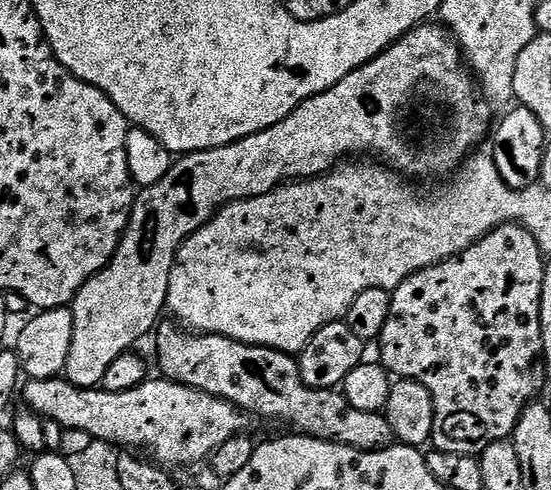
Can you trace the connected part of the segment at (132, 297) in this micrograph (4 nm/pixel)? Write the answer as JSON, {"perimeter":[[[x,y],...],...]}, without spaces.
{"perimeter":[[[423,23],[406,32],[400,40],[388,46],[376,59],[372,59],[368,63],[361,65],[356,71],[352,71],[352,75],[344,75],[344,79],[340,79],[340,83],[336,83],[336,87],[332,87],[315,97],[309,97],[304,103],[300,103],[296,107],[296,111],[292,111],[292,115],[288,115],[280,123],[276,123],[256,135],[248,135],[236,143],[228,143],[219,149],[206,149],[203,153],[188,153],[179,156],[175,160],[173,167],[168,171],[168,175],[164,175],[164,179],[160,179],[160,183],[141,190],[133,198],[130,222],[126,225],[126,230],[122,232],[122,240],[118,242],[118,250],[114,252],[110,261],[95,277],[90,277],[86,280],[82,290],[74,296],[72,302],[74,311],[72,347],[68,351],[68,363],[66,364],[64,374],[65,380],[71,381],[73,385],[81,389],[99,388],[104,379],[104,371],[108,371],[108,367],[112,367],[112,362],[120,355],[131,352],[137,346],[134,344],[141,337],[147,336],[146,338],[149,338],[155,332],[156,326],[164,317],[168,283],[174,270],[174,263],[179,258],[178,248],[186,241],[189,241],[197,229],[209,223],[217,215],[219,209],[223,209],[224,206],[232,201],[247,201],[253,197],[270,193],[283,183],[293,183],[311,177],[321,177],[322,174],[328,173],[331,169],[335,168],[343,159],[353,158],[350,157],[353,153],[371,153],[374,156],[371,158],[381,159],[393,172],[405,175],[407,178],[442,177],[445,173],[450,172],[450,174],[453,174],[461,166],[462,162],[481,146],[478,144],[485,137],[487,140],[488,134],[492,129],[492,121],[490,125],[490,108],[492,108],[491,102],[484,96],[479,82],[475,80],[471,70],[464,64],[462,48],[459,47],[458,40],[455,39],[453,33],[441,23]]]}

